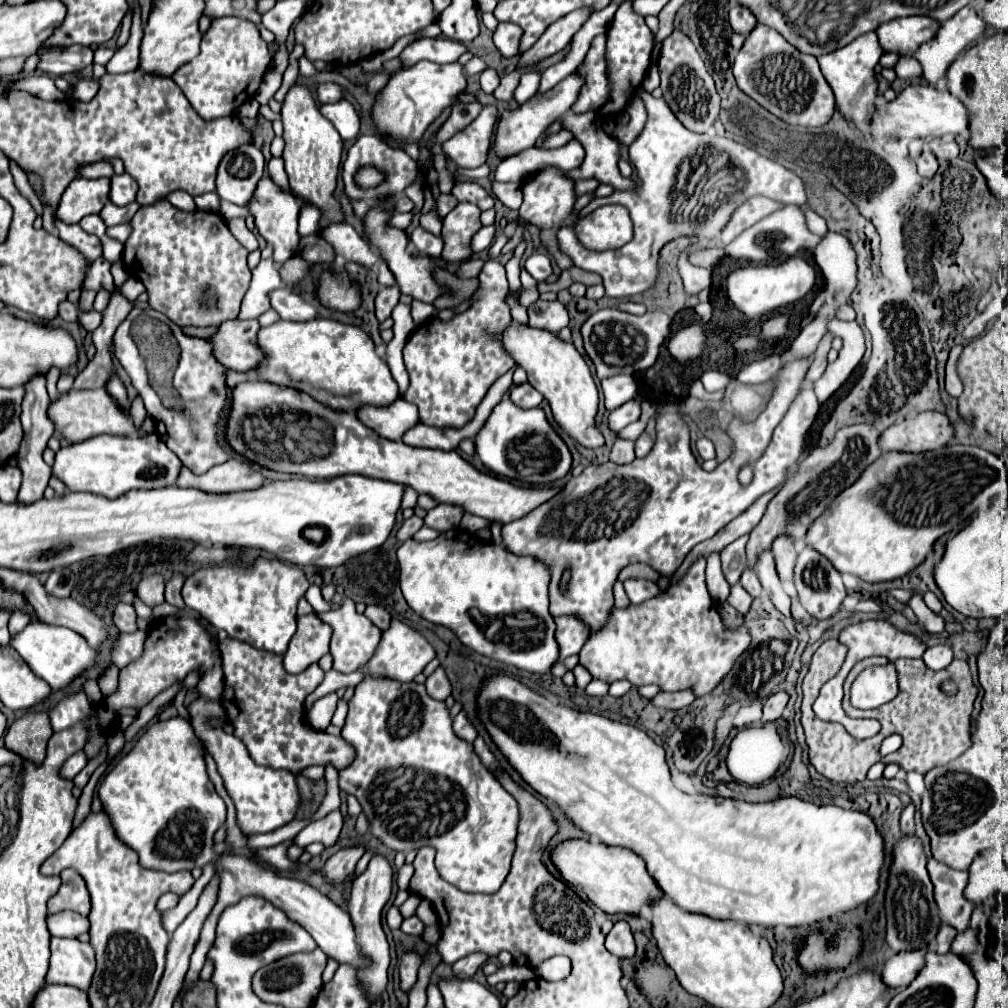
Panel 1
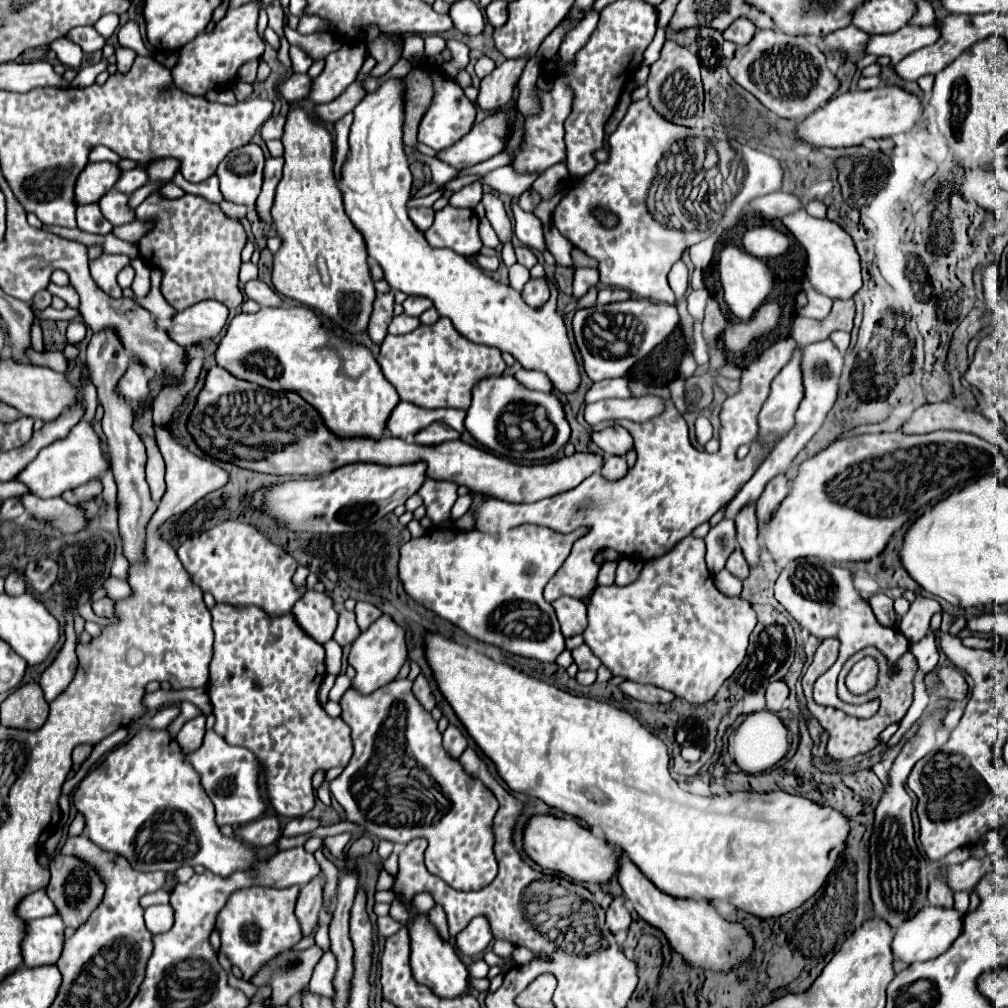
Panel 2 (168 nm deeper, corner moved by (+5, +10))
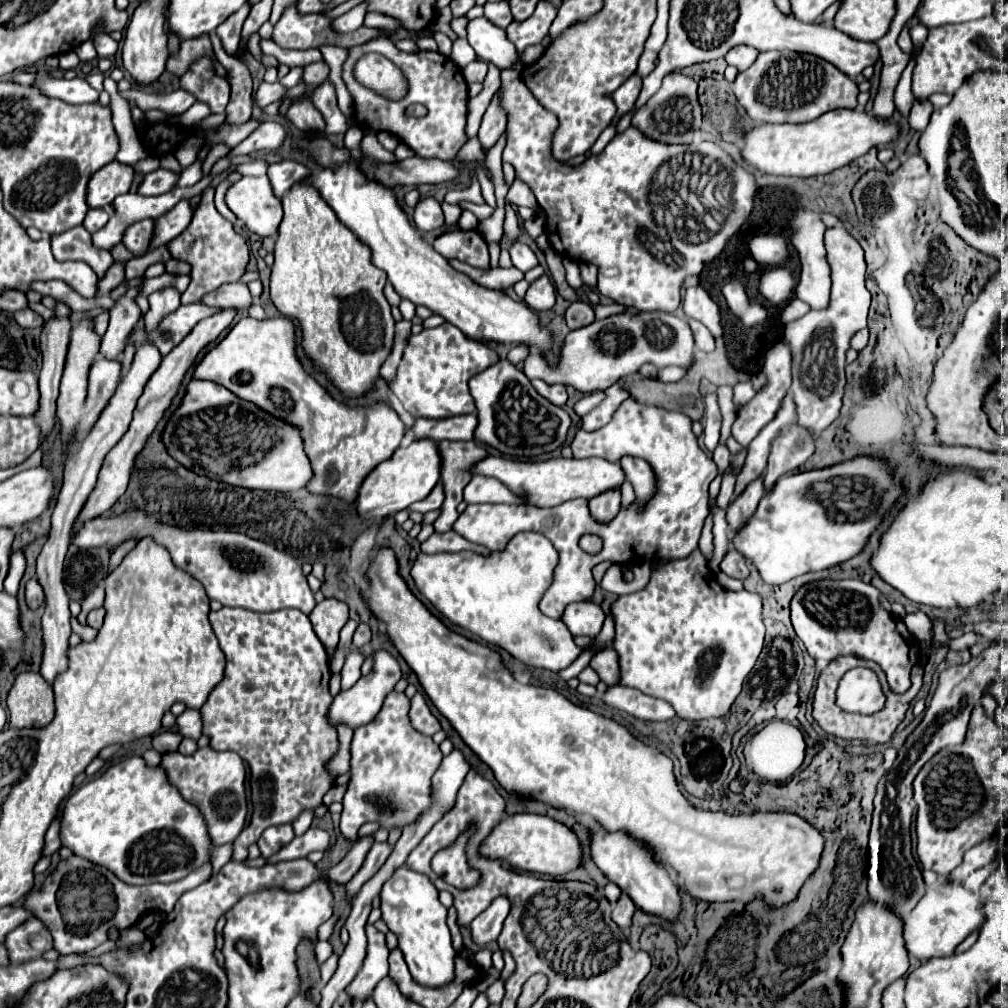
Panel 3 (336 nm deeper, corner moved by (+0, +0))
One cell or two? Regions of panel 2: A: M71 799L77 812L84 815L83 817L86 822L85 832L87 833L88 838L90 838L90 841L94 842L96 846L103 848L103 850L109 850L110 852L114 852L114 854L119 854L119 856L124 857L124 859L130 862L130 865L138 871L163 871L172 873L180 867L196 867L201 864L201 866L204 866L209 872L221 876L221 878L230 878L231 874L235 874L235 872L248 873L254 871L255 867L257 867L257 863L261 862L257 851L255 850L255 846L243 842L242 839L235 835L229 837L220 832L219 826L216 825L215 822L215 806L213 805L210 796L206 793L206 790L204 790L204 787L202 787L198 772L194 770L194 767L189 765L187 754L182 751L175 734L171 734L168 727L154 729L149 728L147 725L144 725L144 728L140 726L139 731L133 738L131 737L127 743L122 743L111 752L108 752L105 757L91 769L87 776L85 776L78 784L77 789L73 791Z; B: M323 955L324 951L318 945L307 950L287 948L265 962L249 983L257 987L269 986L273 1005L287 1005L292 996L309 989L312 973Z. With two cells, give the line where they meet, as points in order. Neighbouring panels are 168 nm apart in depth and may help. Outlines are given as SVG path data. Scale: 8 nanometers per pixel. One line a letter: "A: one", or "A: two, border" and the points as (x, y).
A: one
B: one

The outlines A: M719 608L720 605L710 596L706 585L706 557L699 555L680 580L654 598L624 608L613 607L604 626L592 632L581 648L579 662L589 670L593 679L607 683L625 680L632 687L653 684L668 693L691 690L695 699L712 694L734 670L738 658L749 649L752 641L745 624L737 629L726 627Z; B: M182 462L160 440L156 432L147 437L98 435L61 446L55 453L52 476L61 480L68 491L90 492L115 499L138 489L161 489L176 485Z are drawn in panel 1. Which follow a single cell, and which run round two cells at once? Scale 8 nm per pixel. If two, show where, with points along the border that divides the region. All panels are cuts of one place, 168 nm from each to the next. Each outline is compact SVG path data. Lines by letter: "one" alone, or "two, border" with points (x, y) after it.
A: one
B: one

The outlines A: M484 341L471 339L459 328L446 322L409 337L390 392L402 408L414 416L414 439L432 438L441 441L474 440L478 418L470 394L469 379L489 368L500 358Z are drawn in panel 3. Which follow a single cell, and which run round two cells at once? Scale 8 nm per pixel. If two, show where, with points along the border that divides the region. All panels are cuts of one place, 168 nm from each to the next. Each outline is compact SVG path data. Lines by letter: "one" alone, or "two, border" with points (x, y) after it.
A: two, border (475, 413), (445, 417), (415, 419)

